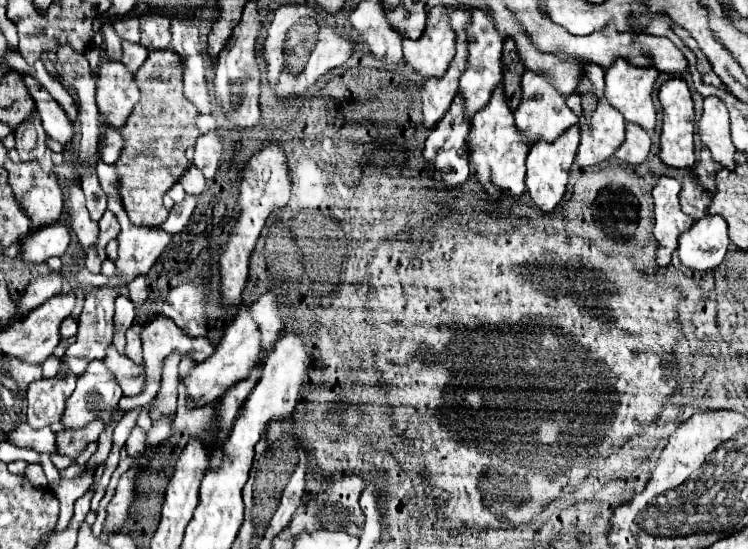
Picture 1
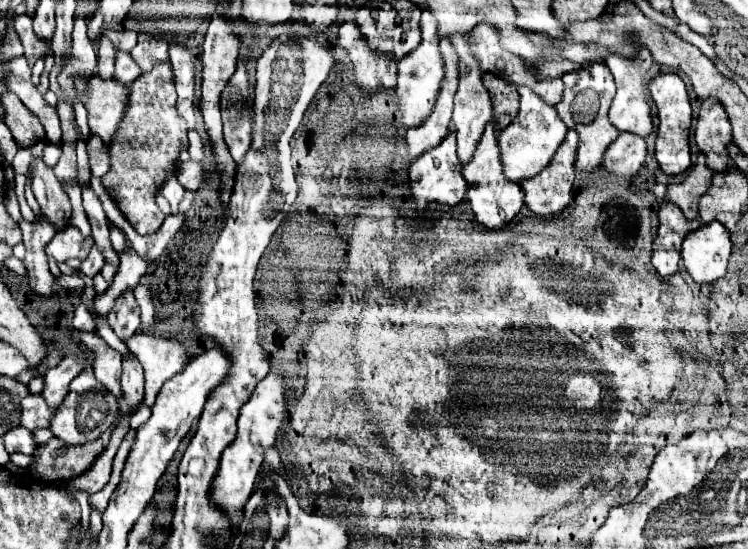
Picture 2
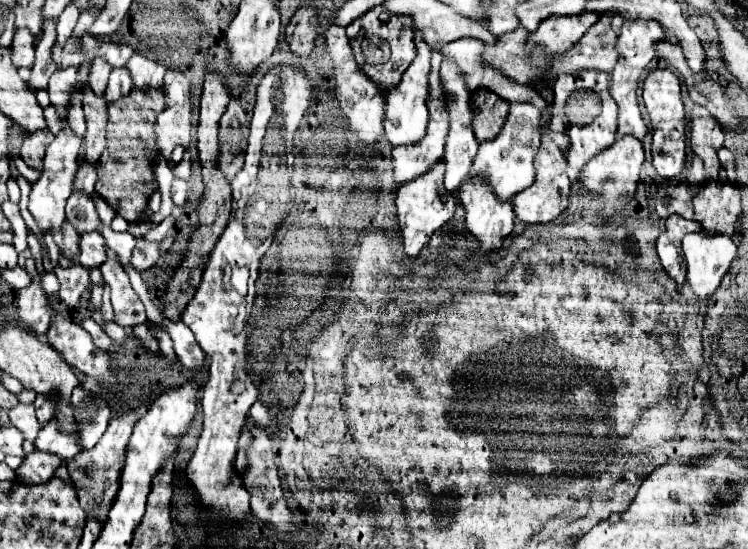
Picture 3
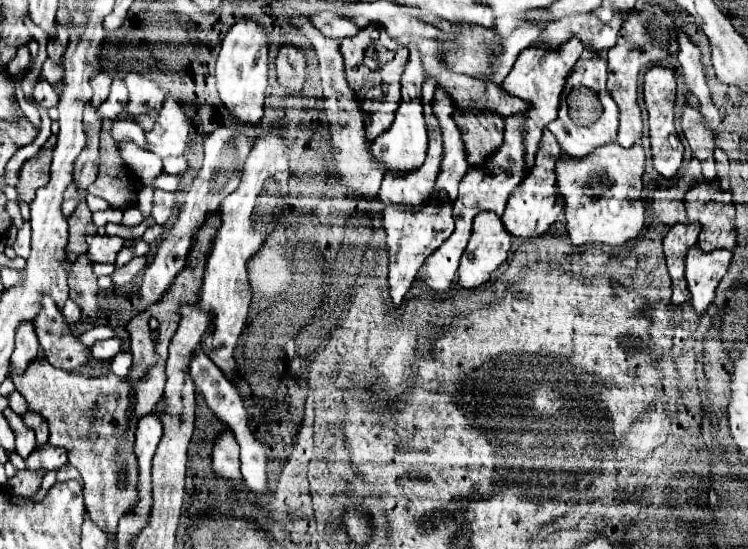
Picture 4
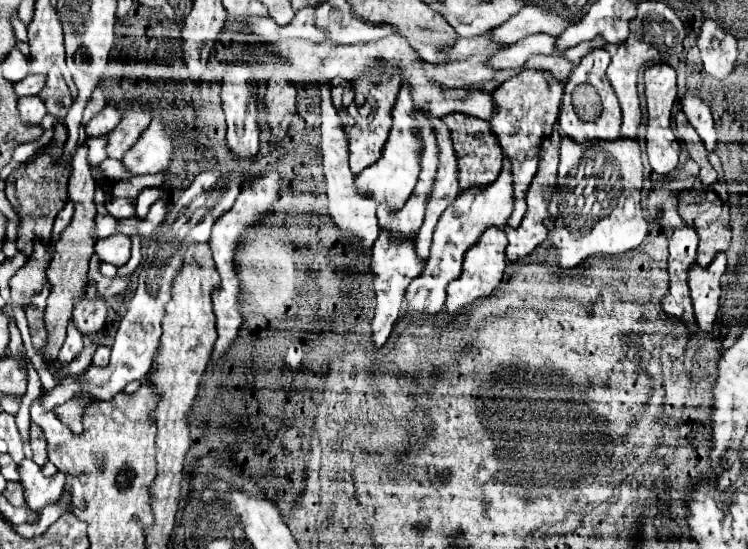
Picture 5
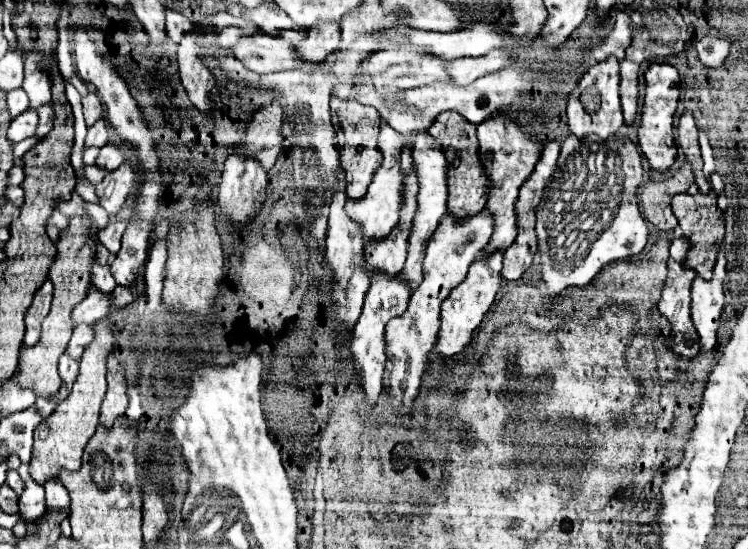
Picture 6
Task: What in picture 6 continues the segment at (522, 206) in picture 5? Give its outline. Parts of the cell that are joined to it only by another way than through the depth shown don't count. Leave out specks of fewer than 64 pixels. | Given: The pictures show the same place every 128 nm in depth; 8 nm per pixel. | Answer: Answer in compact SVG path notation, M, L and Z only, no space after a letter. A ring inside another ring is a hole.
M496 114L484 122L478 124L478 142L480 142L480 160L486 168L486 174L490 176L490 194L486 208L494 214L496 226L490 244L484 248L484 254L506 250L514 238L516 238L516 200L520 186L528 180L528 176L534 172L534 166L540 160L540 146L542 142L530 134L524 134L524 128L520 122L512 120L506 114Z

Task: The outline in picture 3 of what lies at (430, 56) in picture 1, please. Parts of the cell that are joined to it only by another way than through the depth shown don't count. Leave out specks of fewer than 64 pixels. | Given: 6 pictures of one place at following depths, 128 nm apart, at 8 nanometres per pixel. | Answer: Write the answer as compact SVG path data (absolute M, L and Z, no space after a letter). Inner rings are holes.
M418 46L418 56L412 60L408 70L404 72L400 84L388 92L388 106L384 118L384 132L392 146L418 142L426 134L428 124L428 76L430 76L430 46Z

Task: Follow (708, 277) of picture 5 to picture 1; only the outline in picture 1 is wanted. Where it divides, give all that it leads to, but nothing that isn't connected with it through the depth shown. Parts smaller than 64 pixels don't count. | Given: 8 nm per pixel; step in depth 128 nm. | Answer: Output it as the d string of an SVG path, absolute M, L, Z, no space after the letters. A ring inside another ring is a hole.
M704 216L680 236L678 254L684 266L692 270L714 270L728 250L728 226L720 216Z

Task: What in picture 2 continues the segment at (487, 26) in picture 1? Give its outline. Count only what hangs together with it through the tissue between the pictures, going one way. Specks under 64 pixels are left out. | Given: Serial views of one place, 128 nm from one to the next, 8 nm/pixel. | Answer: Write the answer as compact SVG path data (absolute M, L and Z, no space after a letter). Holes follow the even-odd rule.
M472 32L452 36L454 48L456 48L458 56L460 56L460 86L458 86L458 92L456 92L456 98L454 98L452 126L456 128L458 158L460 158L462 164L472 160L472 152L474 152L474 148L476 148L482 132L484 132L484 124L492 118L492 96L488 96L488 90L484 88L480 64L476 64L476 56L472 56L472 52L468 48L468 36L472 36Z

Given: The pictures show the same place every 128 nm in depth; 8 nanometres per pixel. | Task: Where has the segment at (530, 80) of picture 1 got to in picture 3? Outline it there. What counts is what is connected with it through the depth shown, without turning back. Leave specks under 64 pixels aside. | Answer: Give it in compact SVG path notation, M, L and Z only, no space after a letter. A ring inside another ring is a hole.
M512 104L510 116L504 128L500 130L500 136L480 144L470 176L484 176L498 194L498 198L502 200L508 200L516 192L528 188L534 182L534 174L536 174L534 156L542 144L544 132L548 130L548 126L542 126L540 120L542 120L542 110L538 110L534 104Z

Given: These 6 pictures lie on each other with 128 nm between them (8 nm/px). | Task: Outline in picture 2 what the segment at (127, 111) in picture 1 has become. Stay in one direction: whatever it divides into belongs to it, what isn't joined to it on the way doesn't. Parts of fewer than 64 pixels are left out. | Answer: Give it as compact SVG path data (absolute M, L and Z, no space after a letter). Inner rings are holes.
M94 74L82 102L88 110L92 134L98 134L104 142L108 142L112 140L112 132L116 132L116 124L120 124L120 116L124 116L124 108L128 104L128 86L120 84L116 78L104 80Z

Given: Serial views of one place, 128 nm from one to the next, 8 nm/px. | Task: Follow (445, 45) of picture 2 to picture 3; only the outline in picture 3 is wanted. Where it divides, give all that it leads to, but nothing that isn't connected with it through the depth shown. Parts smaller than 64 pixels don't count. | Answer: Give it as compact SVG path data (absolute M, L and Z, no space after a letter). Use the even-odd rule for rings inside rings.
M432 52L432 70L430 70L430 100L428 100L428 110L430 110L430 122L428 122L428 132L420 144L408 144L408 146L396 146L392 150L392 164L394 164L394 184L400 186L404 182L414 180L416 176L424 174L430 170L430 166L442 158L444 154L444 140L448 134L448 108L446 108L446 96L440 84L440 62L442 56L440 52Z

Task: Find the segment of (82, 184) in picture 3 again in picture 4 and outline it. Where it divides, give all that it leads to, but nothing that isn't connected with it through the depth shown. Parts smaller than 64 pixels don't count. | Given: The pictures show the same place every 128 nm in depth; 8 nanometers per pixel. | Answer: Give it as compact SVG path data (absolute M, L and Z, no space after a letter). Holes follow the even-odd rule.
M70 184L66 188L66 192L64 192L64 204L62 204L64 214L66 216L72 216L72 212L76 210L76 204L78 202L80 202L80 188L76 188L76 184Z

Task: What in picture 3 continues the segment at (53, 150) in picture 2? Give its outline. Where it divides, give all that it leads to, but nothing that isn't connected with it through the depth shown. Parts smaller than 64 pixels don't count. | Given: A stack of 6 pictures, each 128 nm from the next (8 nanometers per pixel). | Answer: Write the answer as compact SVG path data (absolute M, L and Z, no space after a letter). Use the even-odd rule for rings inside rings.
M64 126L64 130L58 132L52 144L46 148L42 176L32 186L30 202L28 202L28 210L36 218L38 228L42 232L52 230L52 228L58 230L60 224L64 222L64 206L66 206L66 200L68 200L68 196L72 192L72 180L74 180L74 172L76 172L76 156L78 156L80 142L82 142L82 138L78 138L68 126Z

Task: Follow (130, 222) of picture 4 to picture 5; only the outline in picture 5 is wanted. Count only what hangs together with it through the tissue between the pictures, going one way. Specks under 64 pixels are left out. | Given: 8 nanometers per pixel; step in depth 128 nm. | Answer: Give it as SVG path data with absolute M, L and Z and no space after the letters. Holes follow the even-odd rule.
M110 214L106 216L98 216L95 218L96 222L96 238L104 238L104 236L110 236L110 234L118 234L118 226L120 226L120 220L118 218L112 218Z

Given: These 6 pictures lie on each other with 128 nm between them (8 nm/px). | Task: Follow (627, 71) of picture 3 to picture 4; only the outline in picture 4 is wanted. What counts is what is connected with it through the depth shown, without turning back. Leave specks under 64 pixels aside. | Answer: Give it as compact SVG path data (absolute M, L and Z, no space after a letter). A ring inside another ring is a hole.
M642 4L638 12L628 14L624 20L618 42L614 48L608 50L608 92L612 94L614 102L620 108L620 128L618 128L618 144L620 146L632 146L642 138L642 118L640 118L640 106L638 106L638 74L640 70L652 62L662 60L666 54L674 54L678 50L676 32L674 32L674 20L672 16L652 4Z

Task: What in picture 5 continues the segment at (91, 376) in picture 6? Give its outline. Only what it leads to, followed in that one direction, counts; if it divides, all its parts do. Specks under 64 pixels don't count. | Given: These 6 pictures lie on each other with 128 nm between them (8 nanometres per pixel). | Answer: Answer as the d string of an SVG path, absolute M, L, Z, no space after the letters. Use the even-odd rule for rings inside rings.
M84 396L84 398L78 398L78 400L70 400L62 406L56 406L54 412L56 412L56 416L60 416L60 420L64 424L70 426L72 432L80 434L82 432L82 414L84 414L84 408L90 400L94 400L94 396Z

